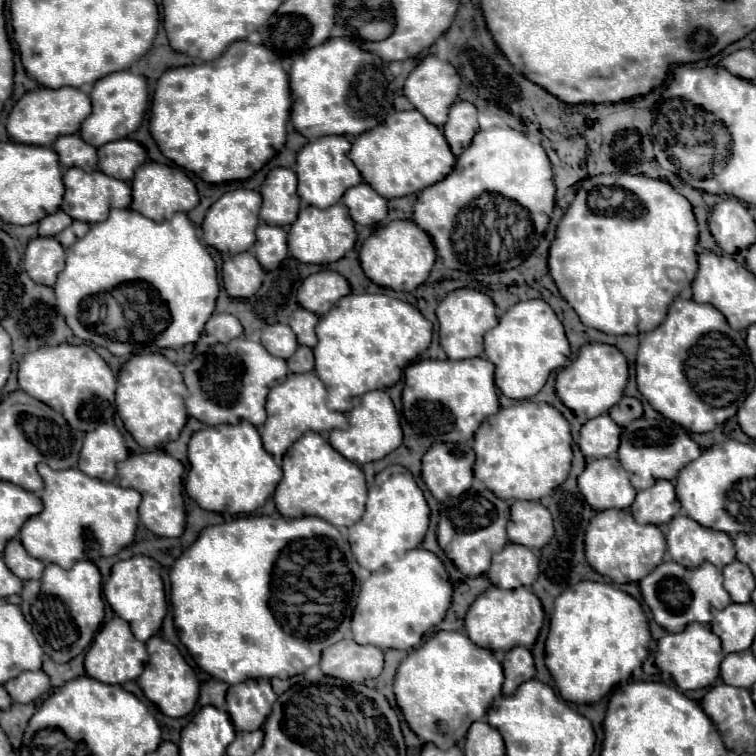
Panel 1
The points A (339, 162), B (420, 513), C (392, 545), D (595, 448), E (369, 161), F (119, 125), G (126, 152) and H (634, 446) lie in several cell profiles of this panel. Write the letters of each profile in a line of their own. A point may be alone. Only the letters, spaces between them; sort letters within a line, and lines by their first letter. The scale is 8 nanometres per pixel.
A
B C
D
E
F
G
H

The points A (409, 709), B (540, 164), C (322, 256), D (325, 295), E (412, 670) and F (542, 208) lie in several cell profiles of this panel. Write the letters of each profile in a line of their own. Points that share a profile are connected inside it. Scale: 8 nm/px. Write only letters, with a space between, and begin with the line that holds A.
A E
B F
C
D

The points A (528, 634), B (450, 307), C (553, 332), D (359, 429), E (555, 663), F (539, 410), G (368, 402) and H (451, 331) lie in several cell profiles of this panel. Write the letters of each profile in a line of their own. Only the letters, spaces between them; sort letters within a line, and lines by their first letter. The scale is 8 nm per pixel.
A
B H
C
D G
E
F

